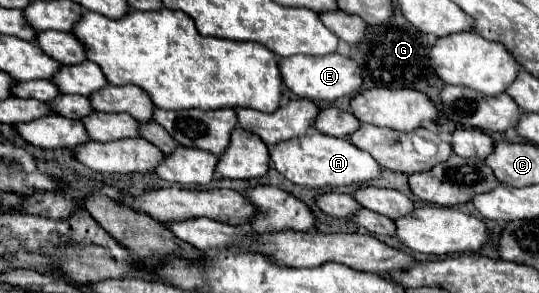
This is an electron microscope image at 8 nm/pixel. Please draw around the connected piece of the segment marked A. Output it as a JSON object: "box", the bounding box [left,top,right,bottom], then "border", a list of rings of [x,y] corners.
{"box":[270,130,384,190],"border":[[[318,130],[310,132],[310,136],[300,136],[298,140],[286,140],[286,144],[278,144],[270,148],[270,158],[274,168],[290,182],[314,190],[326,190],[326,186],[342,188],[358,182],[370,182],[384,174],[384,168],[374,158],[370,158],[368,152],[358,150],[346,138],[328,136]]]}

